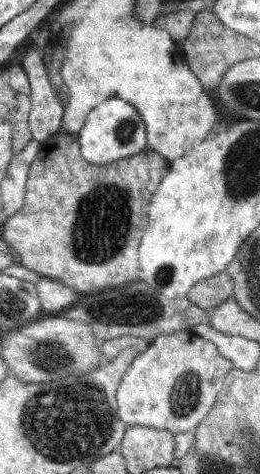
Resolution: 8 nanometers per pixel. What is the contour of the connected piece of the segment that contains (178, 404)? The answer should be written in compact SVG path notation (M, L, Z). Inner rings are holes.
M186 330L173 335L158 335L123 374L116 393L119 418L127 426L169 430L175 436L195 430L209 415L225 376L233 368L234 363L225 359L212 341L197 334Z

